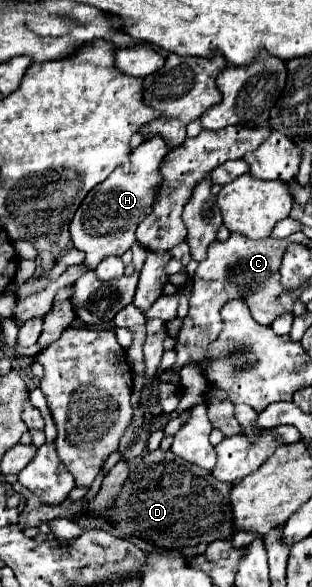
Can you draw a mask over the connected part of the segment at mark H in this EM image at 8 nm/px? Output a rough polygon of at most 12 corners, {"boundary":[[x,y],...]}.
{"boundary":[[160,136],[88,192],[72,244],[96,270],[136,242],[172,146]]}

